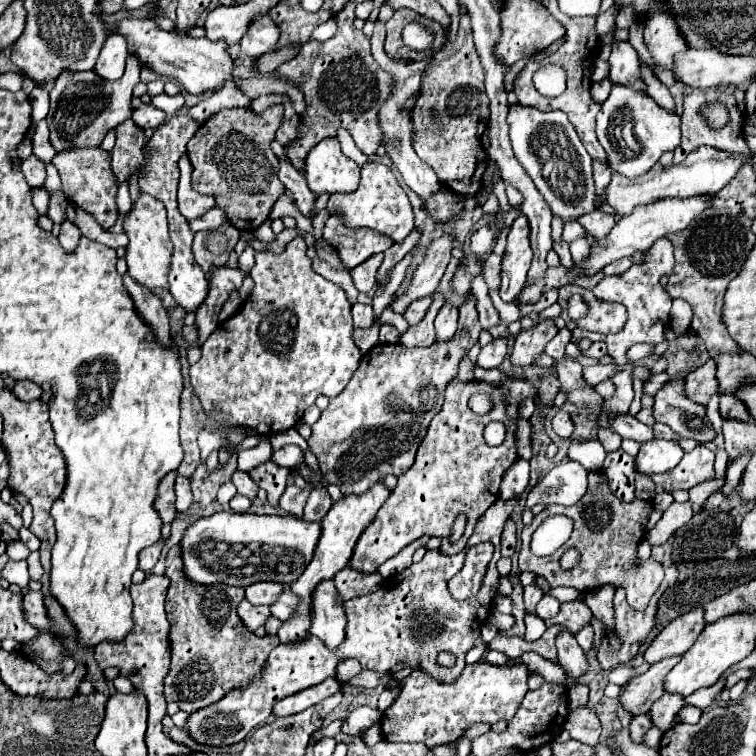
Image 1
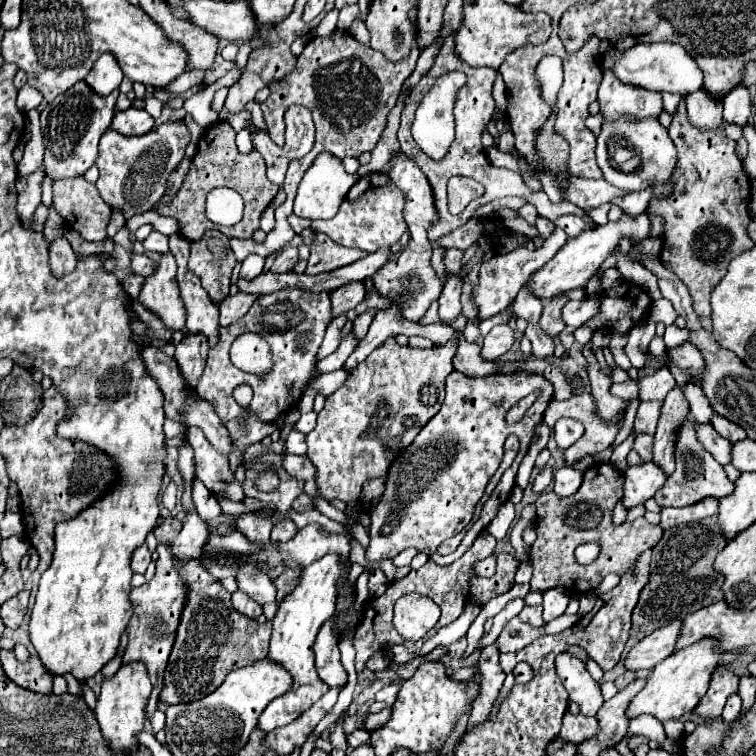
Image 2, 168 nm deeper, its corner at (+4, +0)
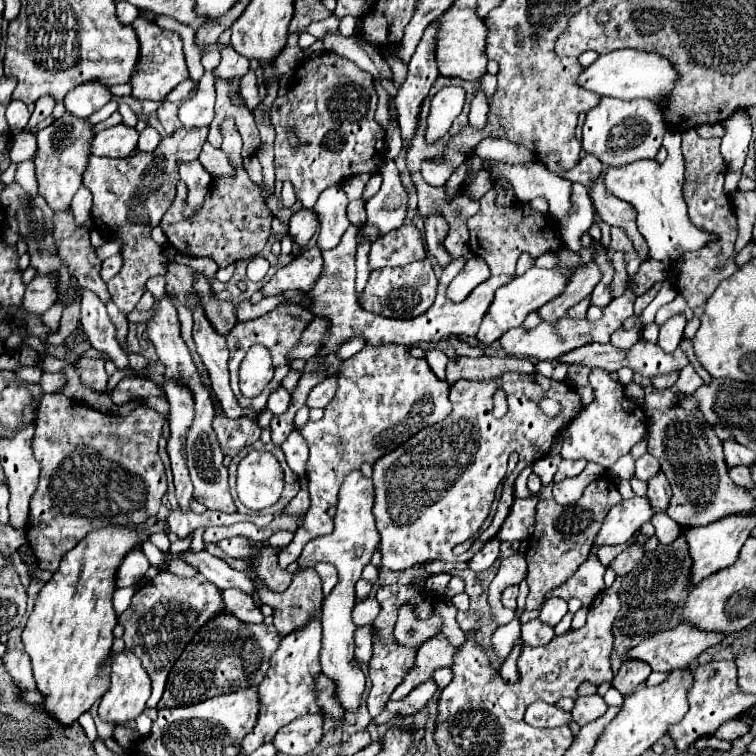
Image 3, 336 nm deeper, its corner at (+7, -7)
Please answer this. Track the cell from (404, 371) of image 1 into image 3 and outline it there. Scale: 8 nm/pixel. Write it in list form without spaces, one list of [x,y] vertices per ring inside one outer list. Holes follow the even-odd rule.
[[[366,345],[344,361],[338,375],[338,391],[324,409],[324,417],[316,423],[306,423],[302,429],[302,437],[310,447],[306,461],[310,509],[292,543],[282,547],[278,555],[278,563],[284,569],[298,559],[310,539],[332,531],[328,509],[336,505],[338,491],[352,471],[364,463],[376,463],[424,427],[446,419],[452,411],[448,399],[450,385],[434,375],[426,359],[412,357],[402,345]]]

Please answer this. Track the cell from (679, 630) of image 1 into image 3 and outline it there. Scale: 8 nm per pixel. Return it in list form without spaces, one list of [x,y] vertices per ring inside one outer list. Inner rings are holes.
[[[626,659],[622,667],[618,669],[616,677],[612,679],[612,687],[616,687],[622,695],[632,693],[638,685],[646,681],[646,677],[652,673],[652,667],[646,661],[640,659]]]

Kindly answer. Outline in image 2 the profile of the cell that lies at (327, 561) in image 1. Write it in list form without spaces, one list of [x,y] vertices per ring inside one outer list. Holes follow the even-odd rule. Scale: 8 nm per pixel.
[[[327,554],[321,560],[313,562],[305,568],[301,576],[301,584],[279,604],[279,610],[273,618],[273,634],[269,642],[269,660],[275,664],[281,664],[287,672],[293,676],[293,688],[285,692],[283,696],[269,702],[269,706],[263,710],[257,728],[265,734],[293,722],[297,716],[301,716],[307,708],[311,708],[325,692],[327,686],[319,680],[315,672],[315,656],[313,642],[317,638],[319,628],[333,616],[335,612],[335,600],[337,600],[337,584],[343,578],[339,568],[339,558],[335,554]]]

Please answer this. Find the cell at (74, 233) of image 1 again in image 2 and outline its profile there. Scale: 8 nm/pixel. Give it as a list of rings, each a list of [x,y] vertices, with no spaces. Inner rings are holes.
[[[59,236],[49,246],[49,268],[53,270],[53,276],[65,276],[73,272],[77,266],[77,254],[73,252],[67,238]]]

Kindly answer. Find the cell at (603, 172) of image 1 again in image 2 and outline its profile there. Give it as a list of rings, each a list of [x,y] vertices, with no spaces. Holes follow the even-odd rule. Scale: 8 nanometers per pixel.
[[[603,204],[603,206],[599,206],[599,208],[595,208],[595,210],[591,210],[589,212],[589,216],[593,218],[593,222],[595,224],[607,224],[609,220],[607,220],[607,214],[609,214],[609,208],[611,208],[611,204]]]

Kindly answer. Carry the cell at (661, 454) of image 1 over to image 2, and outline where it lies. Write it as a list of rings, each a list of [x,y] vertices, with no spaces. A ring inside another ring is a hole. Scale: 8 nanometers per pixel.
[[[643,462],[641,466],[627,468],[625,494],[621,500],[623,506],[631,510],[639,504],[645,504],[649,498],[655,496],[655,492],[665,484],[665,480],[665,474],[653,462]]]

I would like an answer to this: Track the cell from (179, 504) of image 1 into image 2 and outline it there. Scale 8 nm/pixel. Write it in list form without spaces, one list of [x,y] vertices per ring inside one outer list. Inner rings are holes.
[[[171,481],[163,493],[163,504],[164,506],[171,511],[177,501],[177,485],[175,482]]]

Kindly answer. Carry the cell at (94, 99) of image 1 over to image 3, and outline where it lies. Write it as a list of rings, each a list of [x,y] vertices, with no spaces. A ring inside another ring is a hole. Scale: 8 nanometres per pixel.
[[[64,113],[60,119],[54,119],[52,125],[38,131],[38,153],[36,153],[36,177],[40,185],[40,195],[52,209],[66,209],[82,185],[82,175],[88,167],[90,145],[94,141],[94,125],[72,113]]]

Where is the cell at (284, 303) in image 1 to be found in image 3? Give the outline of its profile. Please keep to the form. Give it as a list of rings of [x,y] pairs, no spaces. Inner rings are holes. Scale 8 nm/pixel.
[[[282,303],[278,305],[274,311],[258,317],[258,319],[252,319],[252,321],[246,321],[246,323],[236,323],[236,327],[226,335],[226,341],[228,341],[228,349],[230,349],[230,361],[228,361],[228,369],[230,369],[230,385],[232,385],[232,391],[234,391],[234,397],[238,401],[238,405],[242,409],[250,409],[254,413],[262,413],[266,409],[266,403],[268,403],[268,397],[272,391],[276,391],[282,383],[282,379],[288,375],[290,371],[290,363],[292,359],[288,359],[288,353],[298,347],[300,339],[302,339],[302,331],[308,327],[308,323],[314,319],[312,311],[302,307],[302,305],[296,305],[296,303]],[[254,343],[262,343],[266,345],[270,351],[272,351],[272,363],[274,363],[274,379],[272,383],[268,383],[268,387],[254,399],[248,399],[242,395],[240,387],[238,387],[238,365],[240,361],[244,359],[246,351],[250,345]]]

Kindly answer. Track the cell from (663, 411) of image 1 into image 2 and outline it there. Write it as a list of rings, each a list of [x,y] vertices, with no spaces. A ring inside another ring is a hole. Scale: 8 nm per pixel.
[[[697,424],[697,438],[701,440],[701,444],[715,456],[715,460],[721,464],[721,466],[727,466],[731,464],[729,456],[731,456],[731,444],[729,440],[721,438],[713,428],[711,424]]]

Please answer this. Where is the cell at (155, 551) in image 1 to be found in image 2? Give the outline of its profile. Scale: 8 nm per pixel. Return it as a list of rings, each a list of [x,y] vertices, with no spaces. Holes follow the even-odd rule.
[[[141,544],[141,546],[133,552],[133,558],[131,558],[131,570],[133,570],[135,574],[145,574],[149,562],[151,562],[151,552],[149,552],[147,544]]]

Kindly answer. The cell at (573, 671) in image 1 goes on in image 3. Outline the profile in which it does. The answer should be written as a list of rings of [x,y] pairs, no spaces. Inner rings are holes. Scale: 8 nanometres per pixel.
[[[594,693],[594,695],[578,695],[576,703],[574,703],[574,709],[572,709],[572,717],[582,727],[582,725],[602,717],[606,713],[606,709],[608,709],[608,705],[604,703],[604,699],[598,693]]]

